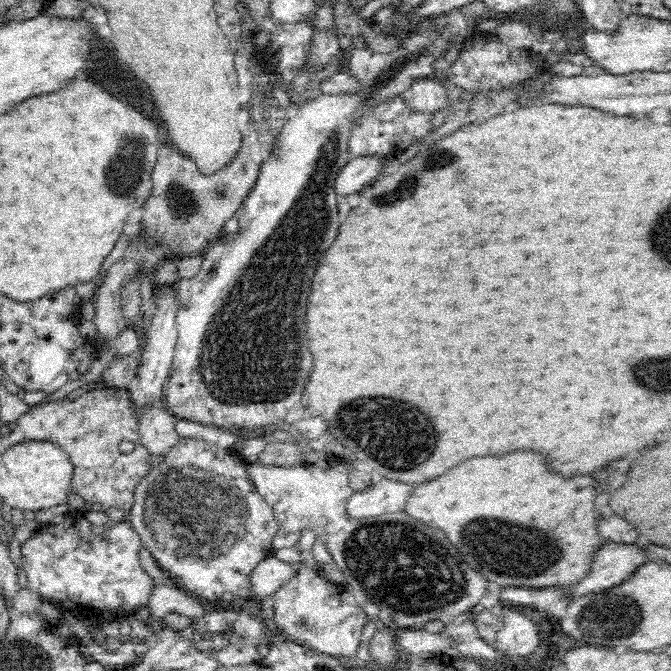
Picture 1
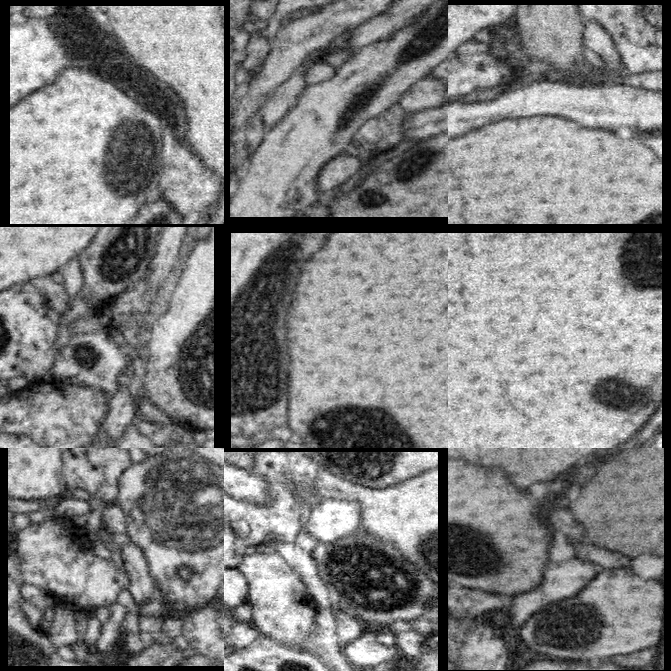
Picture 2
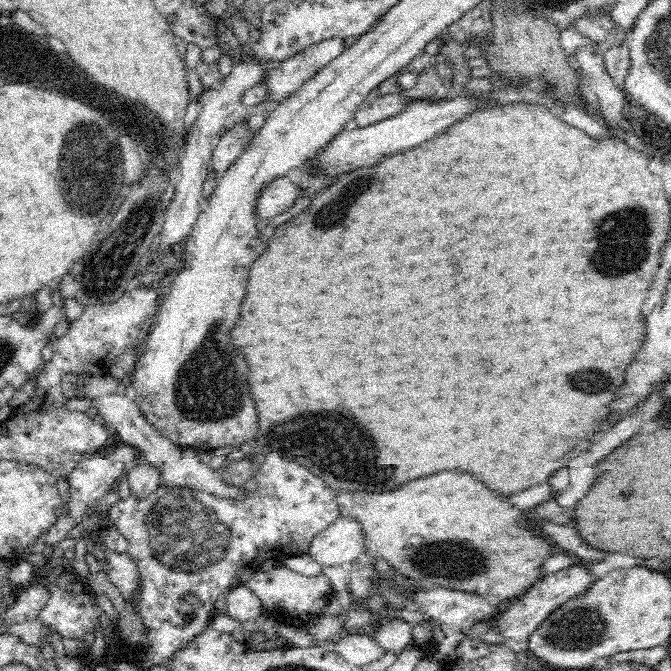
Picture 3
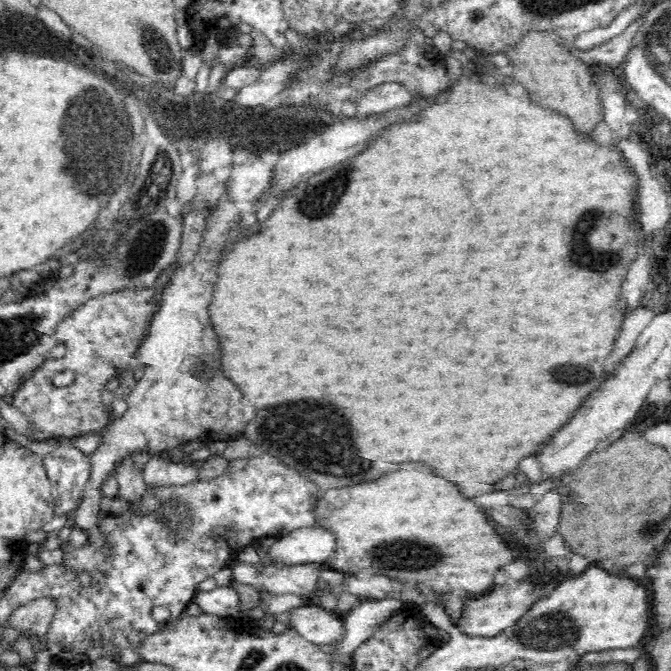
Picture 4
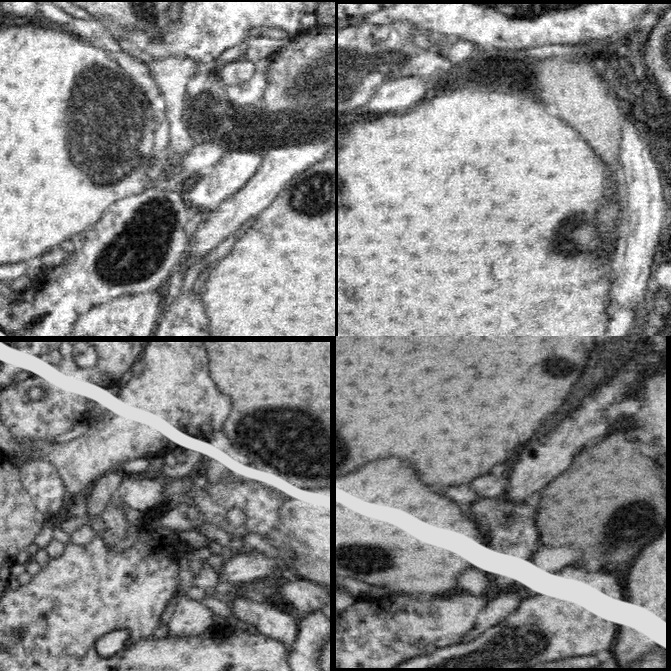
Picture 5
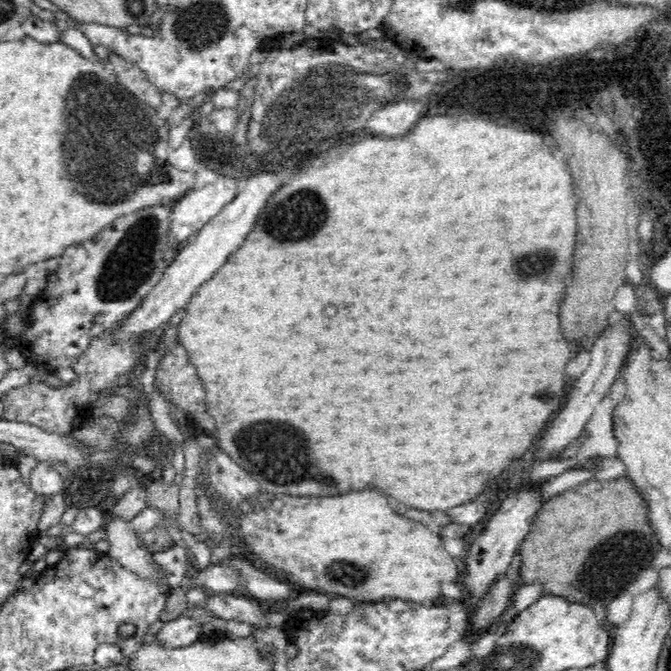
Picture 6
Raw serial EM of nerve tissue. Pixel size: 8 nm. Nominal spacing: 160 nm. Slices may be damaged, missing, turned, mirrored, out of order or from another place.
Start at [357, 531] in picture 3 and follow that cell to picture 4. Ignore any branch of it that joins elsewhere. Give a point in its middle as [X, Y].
[317, 545]

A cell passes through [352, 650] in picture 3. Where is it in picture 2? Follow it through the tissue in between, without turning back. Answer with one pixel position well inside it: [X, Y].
[368, 649]

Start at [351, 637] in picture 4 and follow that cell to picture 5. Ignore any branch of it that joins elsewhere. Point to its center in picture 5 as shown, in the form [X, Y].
[316, 630]

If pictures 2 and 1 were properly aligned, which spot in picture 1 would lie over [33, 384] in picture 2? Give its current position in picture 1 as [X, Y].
[53, 388]

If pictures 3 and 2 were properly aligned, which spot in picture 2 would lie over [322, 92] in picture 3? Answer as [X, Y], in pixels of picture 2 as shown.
[362, 73]

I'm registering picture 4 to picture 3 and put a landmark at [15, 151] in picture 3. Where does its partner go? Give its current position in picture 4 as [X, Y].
[21, 130]

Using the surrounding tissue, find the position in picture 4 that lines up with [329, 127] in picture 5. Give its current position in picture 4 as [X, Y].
[318, 134]

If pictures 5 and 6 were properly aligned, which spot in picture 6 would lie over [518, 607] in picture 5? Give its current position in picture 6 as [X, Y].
[525, 616]

